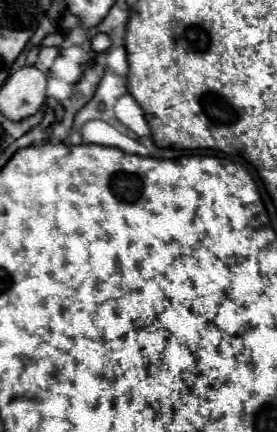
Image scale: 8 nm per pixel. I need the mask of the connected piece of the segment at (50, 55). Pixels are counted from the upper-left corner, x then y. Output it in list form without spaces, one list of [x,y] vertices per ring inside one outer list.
[[[43,47],[39,51],[39,59],[37,59],[35,67],[41,69],[41,71],[49,71],[51,65],[53,65],[53,61],[57,59],[57,55],[59,55],[59,47]]]

